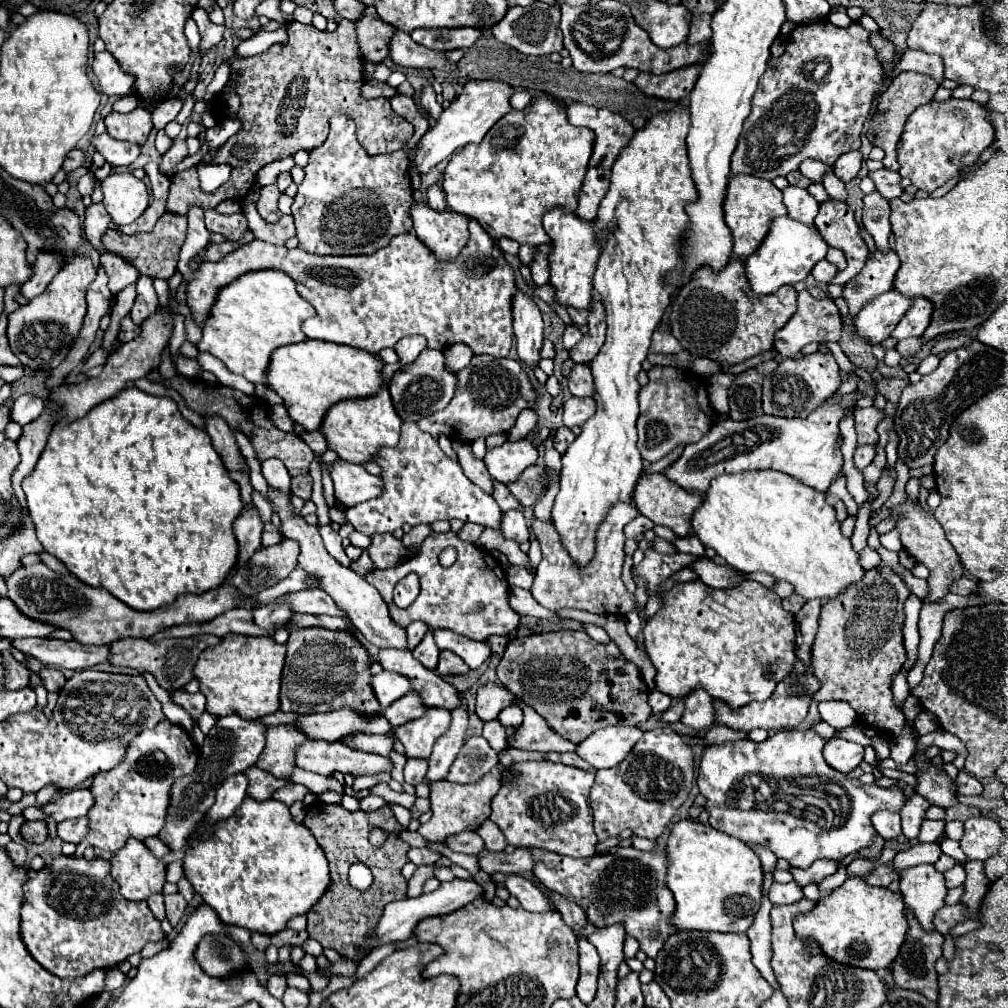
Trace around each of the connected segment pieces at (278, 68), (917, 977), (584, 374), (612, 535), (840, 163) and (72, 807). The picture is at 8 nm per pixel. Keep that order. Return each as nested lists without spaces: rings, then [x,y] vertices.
[[[342,19],[338,23],[338,29],[334,33],[330,31],[318,31],[312,25],[302,25],[298,21],[288,23],[288,41],[286,45],[272,45],[268,51],[254,55],[254,57],[232,57],[232,69],[242,73],[242,79],[236,87],[238,95],[240,95],[240,111],[238,117],[242,119],[242,129],[232,135],[222,149],[218,151],[218,155],[212,159],[212,163],[230,163],[232,165],[232,175],[230,179],[214,193],[204,193],[200,189],[200,181],[198,181],[198,165],[188,167],[180,173],[176,173],[170,181],[170,195],[168,195],[168,203],[166,203],[166,211],[168,213],[176,213],[176,215],[188,215],[190,207],[200,207],[204,211],[214,209],[218,203],[222,203],[224,199],[230,199],[230,189],[234,189],[236,197],[246,197],[246,191],[250,191],[250,187],[254,187],[256,181],[256,173],[276,161],[276,159],[284,159],[288,155],[294,155],[300,149],[316,149],[318,145],[322,145],[326,141],[326,135],[330,131],[330,117],[334,115],[348,115],[354,119],[356,123],[356,133],[358,133],[358,143],[368,151],[368,153],[394,153],[406,147],[406,143],[410,141],[410,135],[414,133],[414,127],[402,119],[400,115],[396,115],[390,107],[388,99],[362,99],[360,95],[360,87],[364,85],[364,73],[362,73],[362,53],[358,49],[358,41],[356,41],[356,31],[354,31],[354,23]]]
[[[906,909],[910,929],[906,935],[906,943],[900,949],[892,965],[892,975],[898,987],[910,991],[922,989],[938,989],[938,973],[934,969],[936,959],[942,957],[944,937],[940,933],[926,933],[920,929],[914,915]]]
[[[578,365],[572,369],[568,379],[570,393],[576,397],[594,397],[594,377],[586,365]]]
[[[616,503],[612,507],[612,511],[608,513],[608,519],[598,527],[598,539],[596,539],[596,555],[592,559],[592,563],[584,569],[574,567],[570,555],[566,553],[566,549],[560,543],[560,535],[554,531],[554,527],[550,523],[542,523],[542,521],[534,521],[532,533],[536,535],[536,539],[540,539],[542,543],[542,561],[536,569],[536,577],[534,577],[534,585],[532,585],[532,595],[534,599],[550,609],[550,611],[558,611],[560,607],[576,607],[576,609],[586,609],[590,613],[600,613],[600,615],[626,615],[628,611],[632,611],[636,607],[636,599],[634,595],[630,595],[620,579],[622,573],[622,563],[624,563],[624,525],[630,523],[634,517],[638,515],[636,507],[630,507],[626,503]]]
[[[848,151],[846,155],[840,155],[840,159],[834,163],[834,175],[846,183],[858,175],[860,165],[862,165],[862,153]]]
[[[72,789],[64,793],[62,797],[58,797],[56,801],[40,805],[40,811],[60,823],[66,819],[84,817],[92,805],[94,805],[94,797],[90,789]]]

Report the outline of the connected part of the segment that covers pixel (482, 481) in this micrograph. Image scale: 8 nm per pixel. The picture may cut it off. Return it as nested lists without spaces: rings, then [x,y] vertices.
[[[454,441],[452,447],[454,447],[456,455],[458,455],[458,463],[460,463],[460,467],[464,469],[464,475],[466,475],[472,483],[476,483],[482,491],[486,491],[488,495],[492,495],[492,491],[494,491],[494,479],[492,479],[490,473],[486,471],[486,463],[480,461],[480,459],[476,459],[476,457],[472,455],[470,445],[466,445],[466,443]]]

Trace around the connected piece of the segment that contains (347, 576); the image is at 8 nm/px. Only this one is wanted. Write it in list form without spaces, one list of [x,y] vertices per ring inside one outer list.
[[[270,487],[268,497],[274,501],[280,519],[282,519],[282,533],[286,539],[294,539],[300,543],[300,557],[298,563],[300,567],[310,573],[316,575],[320,579],[320,589],[324,589],[338,607],[342,607],[348,615],[352,625],[356,627],[356,631],[360,631],[372,645],[384,649],[384,647],[392,647],[392,649],[406,649],[406,629],[394,625],[394,621],[390,619],[390,611],[386,607],[386,601],[378,595],[378,589],[370,583],[366,583],[366,579],[362,575],[358,575],[356,571],[342,567],[332,555],[328,555],[322,537],[318,533],[318,527],[312,527],[304,521],[304,517],[292,517],[290,515],[290,493],[278,493]]]

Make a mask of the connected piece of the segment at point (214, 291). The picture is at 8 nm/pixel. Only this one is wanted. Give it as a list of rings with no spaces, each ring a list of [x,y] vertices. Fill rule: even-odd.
[[[470,221],[470,241],[464,247],[460,259],[454,265],[456,269],[450,269],[450,265],[442,265],[440,271],[434,255],[418,241],[414,233],[396,235],[390,245],[384,249],[372,253],[372,255],[356,255],[356,257],[328,257],[328,255],[314,255],[306,253],[302,249],[286,249],[284,245],[270,245],[266,241],[254,239],[252,243],[246,243],[238,247],[236,251],[228,253],[216,263],[200,263],[198,269],[186,269],[180,271],[186,277],[186,305],[192,311],[194,323],[202,329],[206,325],[206,319],[216,303],[218,291],[232,283],[234,277],[240,277],[242,273],[250,271],[262,271],[262,269],[278,269],[292,277],[298,285],[298,293],[308,299],[314,309],[316,317],[304,321],[302,331],[310,339],[322,339],[342,345],[352,345],[370,353],[378,353],[386,347],[394,347],[402,337],[406,335],[424,335],[428,339],[430,349],[448,349],[454,345],[454,341],[462,341],[476,355],[486,353],[492,357],[506,357],[512,347],[512,313],[510,313],[510,299],[516,287],[514,271],[510,265],[502,259],[500,249],[496,243],[486,235],[486,231],[478,225],[478,221]],[[486,259],[500,259],[500,265],[486,265]]]

